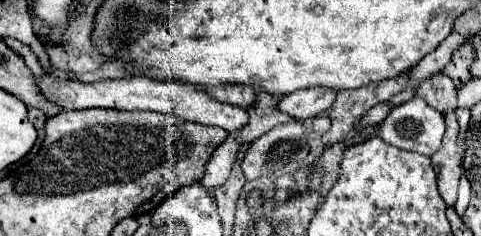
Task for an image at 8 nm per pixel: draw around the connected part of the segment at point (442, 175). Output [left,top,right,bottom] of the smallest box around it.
[432,112,462,206]

